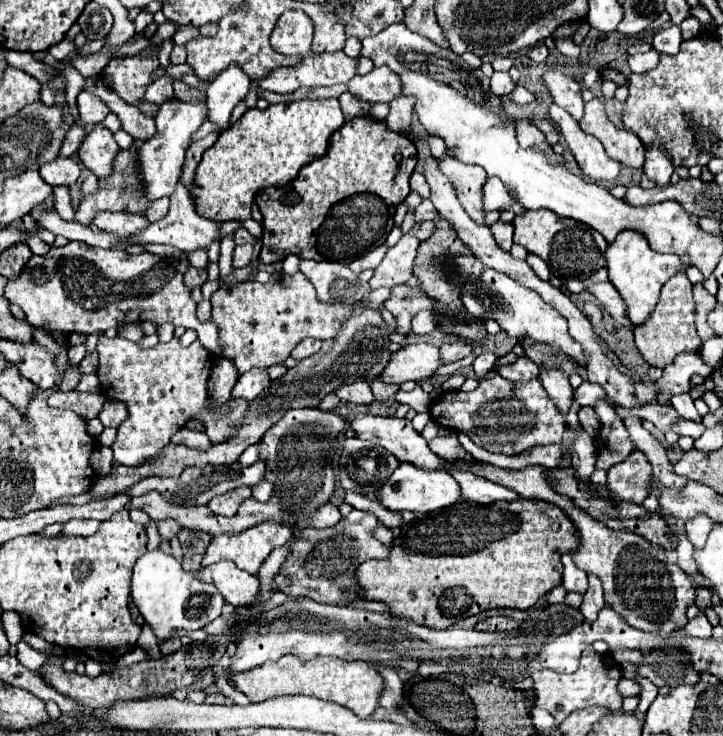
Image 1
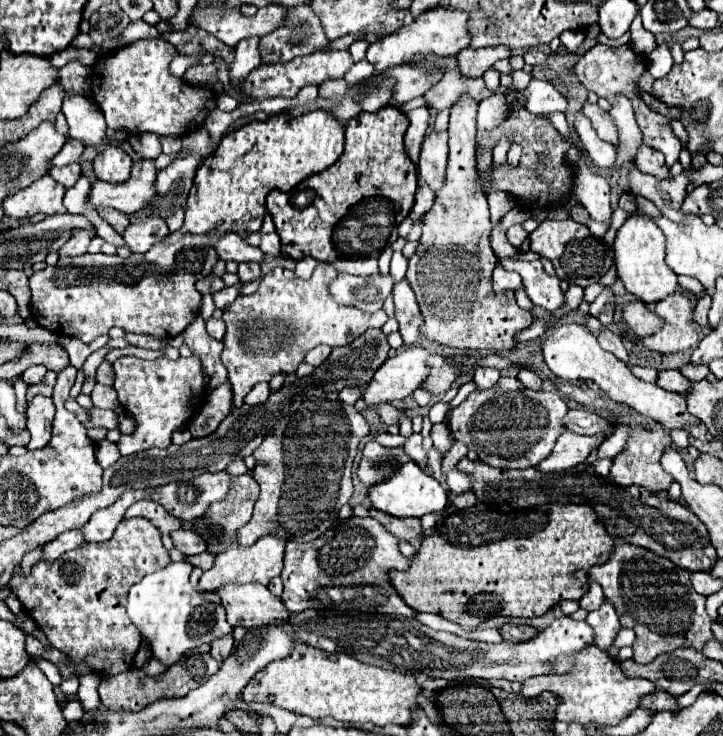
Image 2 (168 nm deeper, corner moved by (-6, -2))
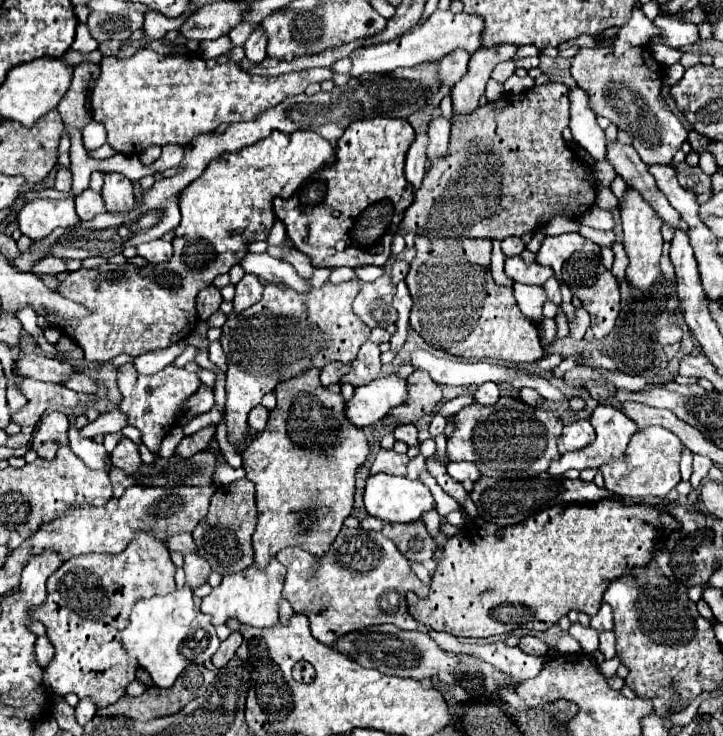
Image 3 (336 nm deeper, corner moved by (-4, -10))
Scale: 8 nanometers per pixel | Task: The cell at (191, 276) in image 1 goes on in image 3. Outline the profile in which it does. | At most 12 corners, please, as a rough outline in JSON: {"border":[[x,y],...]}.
{"border":[[206,287],[196,297],[196,311],[206,321],[222,303],[220,289]]}

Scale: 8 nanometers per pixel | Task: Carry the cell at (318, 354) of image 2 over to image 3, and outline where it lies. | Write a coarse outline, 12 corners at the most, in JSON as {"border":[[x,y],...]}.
{"border":[[330,363],[322,369],[324,387],[338,383],[352,367]]}

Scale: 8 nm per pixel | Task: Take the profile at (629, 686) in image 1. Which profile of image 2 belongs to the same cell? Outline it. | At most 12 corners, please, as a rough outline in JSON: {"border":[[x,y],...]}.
{"border":[[654,691],[640,699],[640,707],[662,711],[680,709],[666,691]]}

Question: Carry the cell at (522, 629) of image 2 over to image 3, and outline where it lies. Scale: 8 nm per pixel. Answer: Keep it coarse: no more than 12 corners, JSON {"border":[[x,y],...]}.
{"border":[[520,639],[520,649],[530,655],[546,655],[548,645],[542,639]]}

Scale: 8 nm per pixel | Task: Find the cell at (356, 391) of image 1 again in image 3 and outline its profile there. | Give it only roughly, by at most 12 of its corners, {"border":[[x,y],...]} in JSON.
{"border":[[414,425],[396,427],[394,437],[406,445],[420,445]]}

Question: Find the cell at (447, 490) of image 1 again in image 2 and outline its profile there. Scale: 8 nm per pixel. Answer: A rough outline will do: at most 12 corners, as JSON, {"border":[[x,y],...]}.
{"border":[[408,461],[370,489],[394,517],[442,511],[448,491]]}

